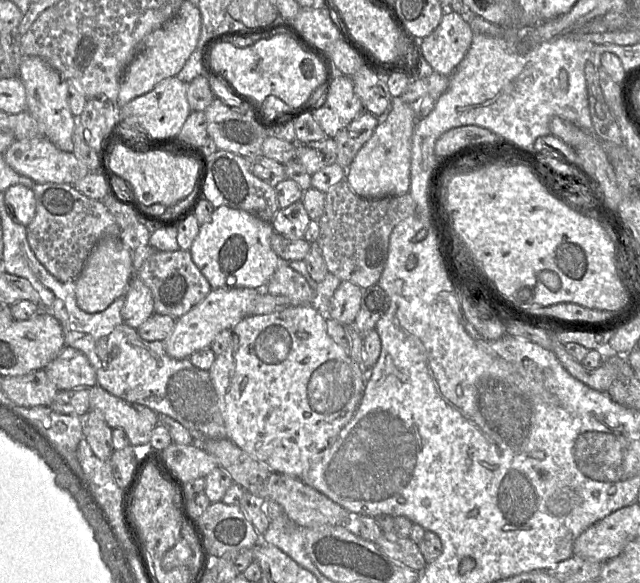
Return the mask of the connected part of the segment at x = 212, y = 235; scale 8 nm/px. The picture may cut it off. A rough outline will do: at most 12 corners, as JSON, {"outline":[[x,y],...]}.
{"outline":[[220,206],[189,252],[212,289],[264,289],[271,222]]}

